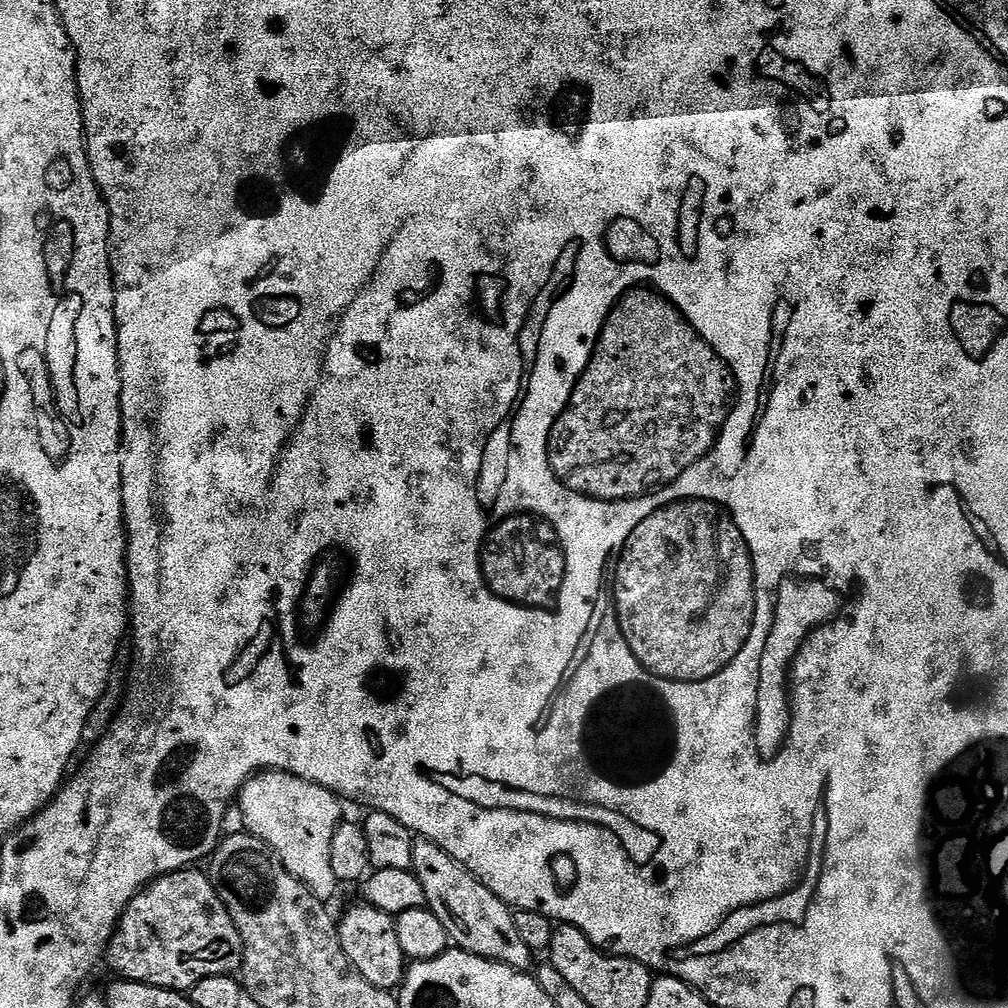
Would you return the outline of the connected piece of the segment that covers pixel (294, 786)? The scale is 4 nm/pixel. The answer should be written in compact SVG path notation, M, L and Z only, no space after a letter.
M269 770L258 772L245 782L238 797L238 808L239 804L248 835L257 836L268 845L286 871L304 883L317 898L331 901L338 882L330 866L330 838L334 838L334 830L342 823L340 797L288 772Z

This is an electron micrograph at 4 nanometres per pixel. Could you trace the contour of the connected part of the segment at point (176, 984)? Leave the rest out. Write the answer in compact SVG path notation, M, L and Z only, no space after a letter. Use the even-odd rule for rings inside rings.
M191 867L182 872L157 876L151 884L136 893L136 897L126 906L120 925L108 943L106 964L107 960L117 972L117 977L155 988L191 990L195 984L202 982L202 978L210 978L214 974L230 976L239 973L244 967L244 943L222 898L214 890L207 871Z

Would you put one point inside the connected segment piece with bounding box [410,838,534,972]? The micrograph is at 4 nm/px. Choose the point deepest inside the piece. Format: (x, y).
(476, 921)

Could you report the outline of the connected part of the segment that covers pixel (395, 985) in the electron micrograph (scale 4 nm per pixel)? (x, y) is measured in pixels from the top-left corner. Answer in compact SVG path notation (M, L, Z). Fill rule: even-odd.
M357 903L357 908L352 908L344 917L339 917L340 941L346 958L352 963L352 968L379 988L389 990L399 989L404 983L406 971L406 957L402 946L398 943L398 930L396 917L388 912L378 910L373 904Z

